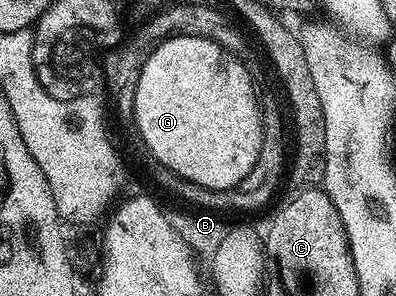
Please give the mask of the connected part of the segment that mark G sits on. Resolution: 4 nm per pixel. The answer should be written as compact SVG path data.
M174 35L165 41L159 42L155 46L154 52L148 57L148 61L142 67L138 74L138 84L134 87L134 121L133 124L138 127L139 137L142 139L142 146L148 152L154 154L154 163L166 167L172 174L178 174L179 177L195 182L196 185L206 186L212 191L229 191L237 188L248 177L252 165L256 165L258 154L262 148L264 140L264 119L262 123L263 112L258 106L258 96L254 83L250 80L250 75L246 72L246 67L241 63L237 54L231 53L225 47L218 43L213 43L211 39L201 35Z

